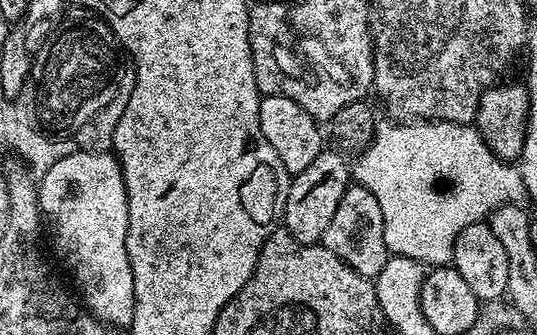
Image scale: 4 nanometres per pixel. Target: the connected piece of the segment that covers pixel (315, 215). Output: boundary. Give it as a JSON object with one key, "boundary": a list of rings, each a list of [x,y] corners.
{"boundary":[[[323,149],[316,157],[316,161],[312,161],[312,165],[304,169],[304,173],[295,175],[290,180],[284,230],[301,243],[322,242],[325,230],[331,225],[332,217],[339,208],[340,199],[352,184],[352,167],[349,162],[346,164],[347,156],[337,150],[334,151]]]}

